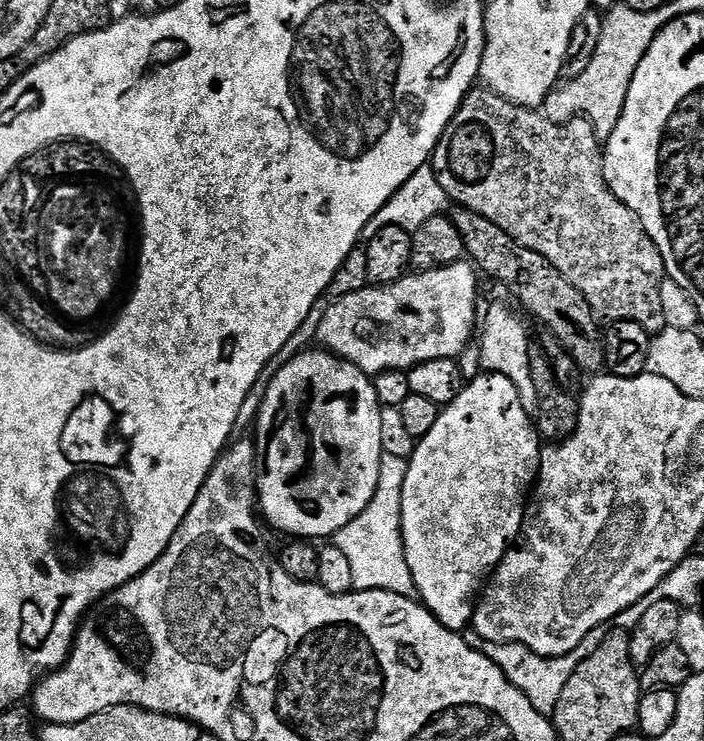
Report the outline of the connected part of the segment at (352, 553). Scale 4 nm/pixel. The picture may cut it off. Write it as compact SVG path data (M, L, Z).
M385 455L378 470L378 486L370 506L354 518L334 537L334 547L342 550L350 562L350 574L353 575L352 587L358 592L382 590L409 598L417 595L414 578L406 566L404 539L400 534L402 520L402 486L406 482L407 459Z

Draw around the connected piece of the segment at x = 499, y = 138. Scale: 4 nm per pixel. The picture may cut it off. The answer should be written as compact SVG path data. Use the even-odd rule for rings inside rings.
M473 90L464 97L463 104L460 105L459 110L454 114L454 118L446 126L442 138L436 144L436 151L432 153L430 167L436 172L440 191L448 197L449 201L455 202L459 207L469 208L478 214L482 214L482 218L486 218L490 222L494 222L494 226L506 230L506 234L510 234L510 238L514 238L514 242L542 254L542 258L550 261L580 291L582 298L586 298L586 302L590 302L590 310L596 315L597 320L608 324L617 324L620 320L638 322L638 326L642 326L649 334L664 331L666 325L662 314L660 287L666 279L666 273L662 254L658 250L658 246L654 246L654 242L646 234L646 230L638 217L610 190L610 186L604 177L602 142L596 137L594 126L589 120L581 118L565 124L555 124L547 120L539 111L530 108L518 108L515 104L509 104L508 101L500 99L499 96L491 95L487 91Z

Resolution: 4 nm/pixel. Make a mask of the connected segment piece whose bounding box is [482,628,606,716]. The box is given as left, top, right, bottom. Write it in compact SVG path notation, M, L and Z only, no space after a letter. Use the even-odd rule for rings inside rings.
M595 628L578 642L578 646L570 654L565 656L534 656L526 648L521 648L515 644L484 644L482 651L485 656L494 661L498 667L504 671L506 678L530 701L532 708L544 714L551 715L555 706L558 704L558 698L562 695L564 686L569 681L571 674L577 669L578 664L584 659L590 658L594 650L604 640L606 635L604 628Z

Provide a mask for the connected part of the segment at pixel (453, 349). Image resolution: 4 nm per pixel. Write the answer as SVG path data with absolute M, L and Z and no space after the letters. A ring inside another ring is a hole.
M461 262L429 272L413 271L393 284L369 286L358 294L346 294L342 299L329 303L315 339L323 351L339 356L341 360L349 360L369 374L387 372L389 368L409 370L428 360L456 360L463 348L469 347L471 340L468 339L478 328L476 276L477 269L471 263Z

